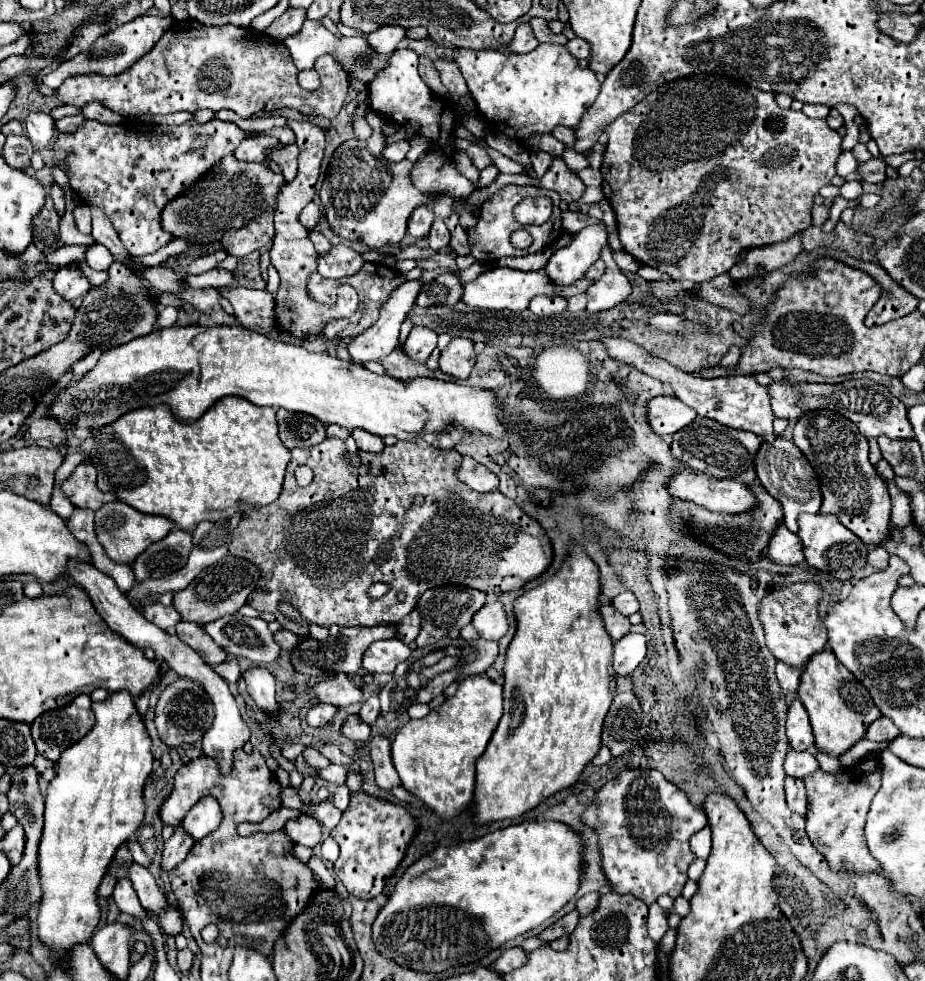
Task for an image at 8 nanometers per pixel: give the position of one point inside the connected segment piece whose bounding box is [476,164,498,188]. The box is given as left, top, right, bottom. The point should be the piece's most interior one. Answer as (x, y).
(488, 174)

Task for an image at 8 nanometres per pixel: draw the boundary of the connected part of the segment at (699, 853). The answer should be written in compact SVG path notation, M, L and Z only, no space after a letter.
M704 826L700 832L696 832L690 838L690 850L694 852L696 858L708 858L710 854L710 826Z

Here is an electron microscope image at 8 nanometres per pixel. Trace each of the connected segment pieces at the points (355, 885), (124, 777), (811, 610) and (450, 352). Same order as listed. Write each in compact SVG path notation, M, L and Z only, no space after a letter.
M364 792L352 794L350 806L342 814L340 824L330 832L340 846L340 856L334 862L336 878L356 898L370 900L378 896L386 880L392 876L392 872L404 858L406 846L410 844L416 830L418 830L416 820L402 806L378 800Z
M112 692L104 702L92 704L96 722L90 734L86 734L78 744L66 748L56 764L56 778L46 790L46 810L44 810L44 834L40 840L38 862L42 880L42 902L38 912L38 936L52 950L52 956L70 950L80 942L88 942L94 928L100 922L100 908L96 898L96 888L106 874L108 864L114 858L116 848L128 840L144 820L144 800L142 790L148 774L152 772L152 738L146 730L142 716L134 706L134 698L128 692Z
M818 582L780 584L766 590L766 596L762 598L762 604L758 608L758 620L764 626L766 646L778 660L790 666L804 668L810 656L826 646L826 626L818 616L818 604L822 600L822 594L824 588Z
M452 338L452 342L442 350L440 370L456 380L466 380L474 362L474 342L470 338Z

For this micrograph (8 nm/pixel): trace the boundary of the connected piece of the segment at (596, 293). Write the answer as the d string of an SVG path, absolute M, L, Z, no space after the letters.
M605 246L600 253L600 259L606 262L606 272L602 274L600 280L592 282L586 290L588 296L588 312L602 312L602 310L610 310L616 304L624 302L630 292L632 286L628 282L628 278L624 276L624 272L614 264L612 260L612 250Z

